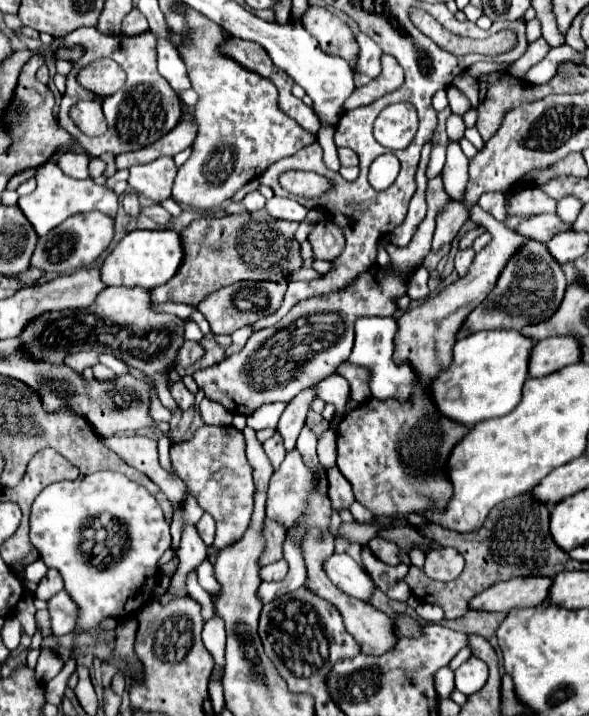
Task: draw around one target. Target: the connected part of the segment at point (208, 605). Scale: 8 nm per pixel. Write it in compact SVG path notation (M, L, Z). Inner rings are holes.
M193 570L187 576L187 592L190 597L200 603L202 617L207 622L214 615L213 601L211 595L199 585L196 573L196 570Z

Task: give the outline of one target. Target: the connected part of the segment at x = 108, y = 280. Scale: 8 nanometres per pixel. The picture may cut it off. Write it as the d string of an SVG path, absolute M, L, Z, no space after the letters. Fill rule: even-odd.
M154 229L154 231L132 231L114 247L102 265L102 279L106 285L126 285L126 287L146 287L154 289L168 283L184 259L180 233L174 229Z

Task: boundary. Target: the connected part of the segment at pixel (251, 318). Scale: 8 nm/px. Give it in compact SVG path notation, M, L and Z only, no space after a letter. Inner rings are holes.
M240 281L228 287L222 287L220 291L206 295L200 303L198 303L198 311L208 319L210 329L214 335L222 335L222 333L234 333L240 327L252 325L254 321L258 321L260 317L272 315L282 299L284 299L284 291L286 291L286 283L266 283L266 281Z

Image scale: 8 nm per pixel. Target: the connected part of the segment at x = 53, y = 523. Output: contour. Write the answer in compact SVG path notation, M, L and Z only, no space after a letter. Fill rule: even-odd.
M98 471L74 481L52 483L38 495L30 513L30 541L40 551L42 561L60 571L66 591L78 605L78 627L100 635L98 625L104 617L126 617L130 611L138 611L152 597L158 583L158 559L170 549L170 527L158 501L142 485L114 471ZM102 513L108 513L114 525L102 527L96 535L84 535L84 531L90 529L92 519L98 519Z

